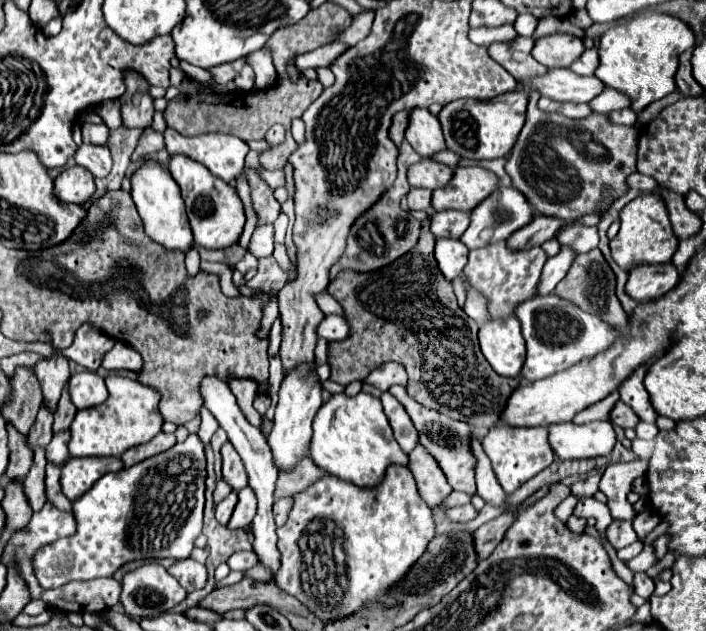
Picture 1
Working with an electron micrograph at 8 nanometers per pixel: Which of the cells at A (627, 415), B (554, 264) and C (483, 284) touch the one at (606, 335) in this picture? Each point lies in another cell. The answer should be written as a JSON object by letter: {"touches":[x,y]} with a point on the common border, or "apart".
{"A":"apart","B":{"touches":[546,294]},"C":{"touches":[523,301]}}

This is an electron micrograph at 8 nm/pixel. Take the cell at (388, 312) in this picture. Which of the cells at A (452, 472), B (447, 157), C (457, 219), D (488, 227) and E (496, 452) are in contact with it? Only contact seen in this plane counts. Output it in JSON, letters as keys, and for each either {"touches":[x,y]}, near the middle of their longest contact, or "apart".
{"A":{"touches":[438,410]},"B":"apart","C":{"touches":[431,231]},"D":"apart","E":{"touches":[493,427]}}

